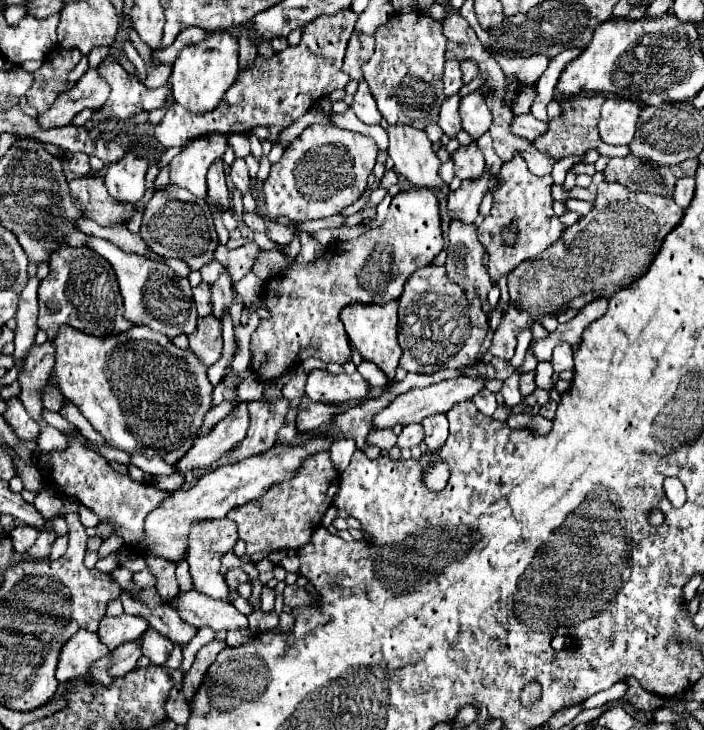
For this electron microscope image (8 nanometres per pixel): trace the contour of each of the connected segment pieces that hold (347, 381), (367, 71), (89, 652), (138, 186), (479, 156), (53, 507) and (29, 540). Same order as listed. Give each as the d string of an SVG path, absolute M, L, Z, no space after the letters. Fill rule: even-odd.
M314 369L308 373L306 381L306 395L310 401L320 403L350 403L350 401L362 401L368 397L370 383L360 377L360 373L354 375L330 375L326 371Z
M410 11L410 13L398 13L398 15L392 15L388 19L386 25L382 25L378 31L376 31L376 51L372 55L372 59L368 63L364 63L362 71L364 71L364 81L370 85L370 91L378 103L378 111L380 115L388 121L388 125L410 125L414 129L424 129L426 125L430 123L436 123L438 121L438 111L440 111L440 105L444 101L444 93L442 93L442 73L444 73L444 49L446 49L446 37L442 35L442 23L440 21L434 21L430 19L424 11Z
M78 631L72 639L68 639L60 651L58 665L56 665L56 679L68 681L74 677L84 675L90 665L108 655L110 649L106 649L96 633L90 631Z
M122 159L122 163L112 163L104 171L104 185L110 193L110 197L118 203L136 205L140 197L144 195L144 175L146 175L148 163L142 163L142 159Z
M476 141L470 145L458 147L450 157L454 161L456 177L460 177L460 179L478 179L478 175L482 175L484 167L486 167L484 153L476 145Z
M53 489L40 491L35 498L36 509L46 518L56 516L64 505L65 498Z
M18 525L18 527L14 527L8 533L8 537L12 539L14 551L20 553L20 555L24 555L34 545L34 539L38 537L38 529L36 527L28 527L28 525L22 525L22 527Z

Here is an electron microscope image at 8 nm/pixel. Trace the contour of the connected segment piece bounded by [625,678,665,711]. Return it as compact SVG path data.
M628 678L625 681L628 685L628 691L625 697L637 709L645 711L655 711L664 705L664 699L660 696L656 698L653 694L642 689L640 683L634 678Z

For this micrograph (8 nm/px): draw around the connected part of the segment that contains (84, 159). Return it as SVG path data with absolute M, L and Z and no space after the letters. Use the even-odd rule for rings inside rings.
M72 153L72 159L68 161L68 167L70 167L70 171L72 171L72 173L76 173L76 175L88 175L88 173L90 173L88 155Z

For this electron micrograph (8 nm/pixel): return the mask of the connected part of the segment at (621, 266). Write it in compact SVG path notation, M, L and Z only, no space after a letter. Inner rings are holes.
M600 183L594 209L576 225L568 227L558 243L538 259L522 261L508 273L510 307L494 333L490 353L510 361L516 349L516 335L546 315L560 315L564 309L582 309L598 297L612 297L616 291L640 279L654 261L664 237L682 221L684 209L672 199L648 193L630 193L618 183Z

